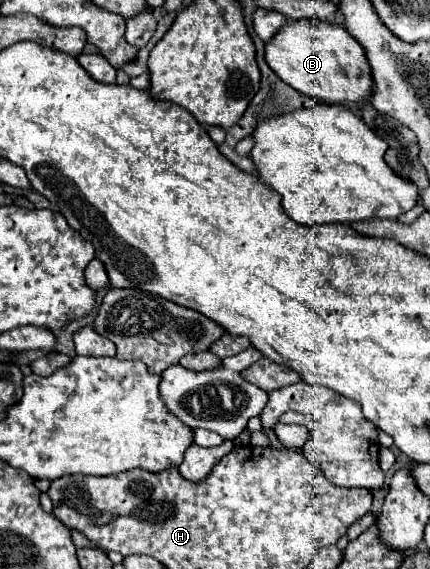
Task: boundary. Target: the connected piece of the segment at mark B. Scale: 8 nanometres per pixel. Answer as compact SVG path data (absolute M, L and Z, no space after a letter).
M318 19L288 21L266 43L268 67L290 87L330 105L368 101L372 91L370 65L362 45L338 23Z

